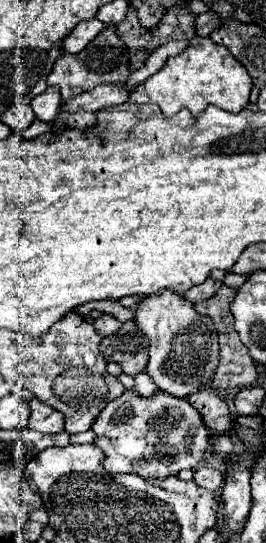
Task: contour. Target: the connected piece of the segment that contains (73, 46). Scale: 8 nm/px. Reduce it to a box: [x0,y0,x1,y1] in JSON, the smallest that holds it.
[62,18,106,54]

